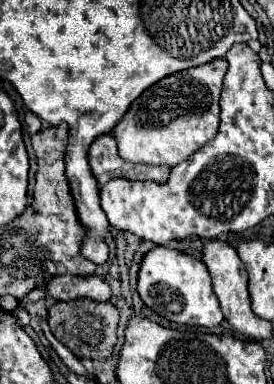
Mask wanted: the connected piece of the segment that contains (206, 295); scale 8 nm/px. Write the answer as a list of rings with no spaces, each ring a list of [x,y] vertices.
[[[154,247],[152,251],[148,251],[140,269],[138,293],[148,307],[154,307],[158,311],[164,307],[162,315],[174,323],[212,329],[218,327],[224,319],[218,299],[212,291],[212,279],[208,267],[202,261],[180,251],[172,251],[166,247]]]

